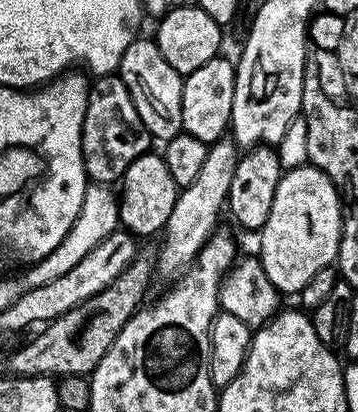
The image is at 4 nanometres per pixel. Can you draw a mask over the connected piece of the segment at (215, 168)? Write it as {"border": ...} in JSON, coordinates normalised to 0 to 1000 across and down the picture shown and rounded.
{"border":[[[620,337],[595,345],[584,354],[578,386],[556,415],[556,427],[545,432],[545,444],[497,466],[478,532],[466,532],[455,573],[447,578],[450,607],[436,607],[433,614],[433,663],[447,680],[453,672],[461,687],[472,687],[503,672],[550,631],[556,609],[609,553],[606,524],[631,505],[645,432],[656,427],[665,388],[668,362],[648,340]]]}

